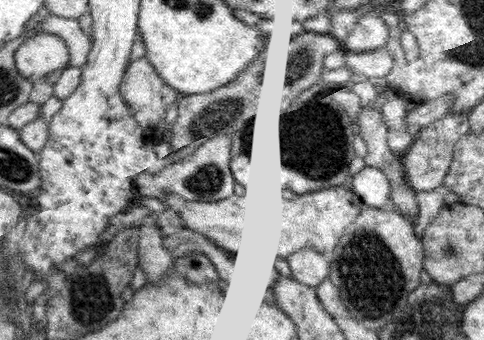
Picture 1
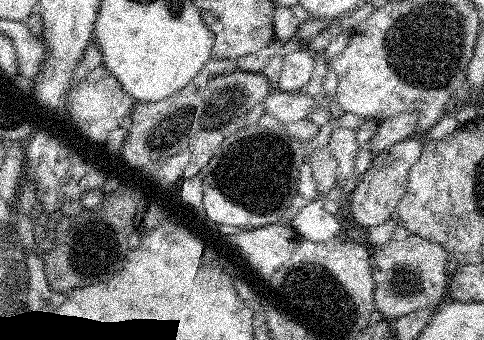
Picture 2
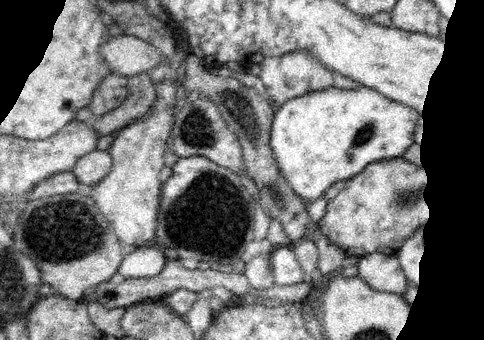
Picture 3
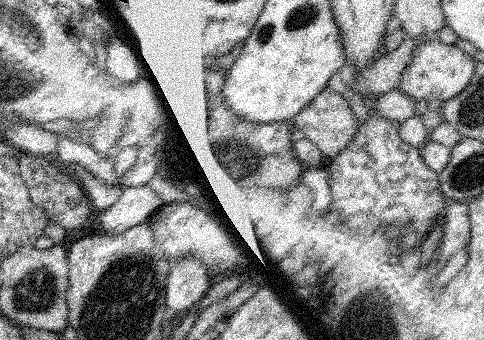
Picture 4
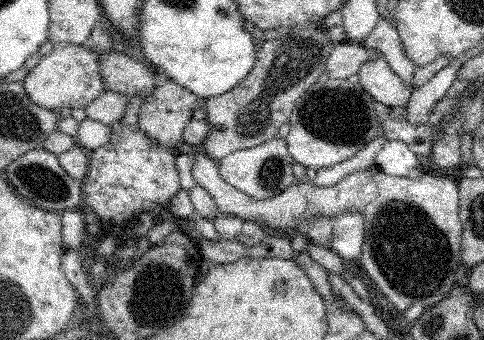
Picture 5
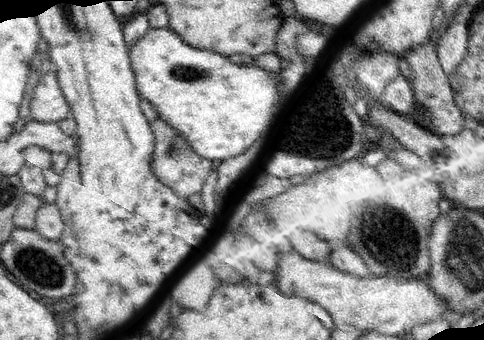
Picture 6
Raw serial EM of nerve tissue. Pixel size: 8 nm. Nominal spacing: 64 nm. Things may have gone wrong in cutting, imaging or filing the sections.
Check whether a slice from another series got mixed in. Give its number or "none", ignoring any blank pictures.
none

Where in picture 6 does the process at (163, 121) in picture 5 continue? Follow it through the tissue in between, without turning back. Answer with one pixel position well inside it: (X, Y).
(176, 166)

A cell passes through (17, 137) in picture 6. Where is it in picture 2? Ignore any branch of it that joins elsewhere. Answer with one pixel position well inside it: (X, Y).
(28, 52)

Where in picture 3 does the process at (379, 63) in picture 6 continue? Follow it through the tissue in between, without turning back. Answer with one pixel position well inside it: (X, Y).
(199, 317)

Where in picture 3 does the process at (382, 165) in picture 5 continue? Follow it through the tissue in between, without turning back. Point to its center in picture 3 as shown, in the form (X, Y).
(149, 260)

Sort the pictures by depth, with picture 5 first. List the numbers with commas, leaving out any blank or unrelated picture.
5, 4, 2, 1, 3, 6

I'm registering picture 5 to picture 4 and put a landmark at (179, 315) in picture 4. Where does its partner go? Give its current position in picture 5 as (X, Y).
(352, 266)

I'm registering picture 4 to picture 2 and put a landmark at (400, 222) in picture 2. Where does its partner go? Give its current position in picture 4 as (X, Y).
(36, 230)

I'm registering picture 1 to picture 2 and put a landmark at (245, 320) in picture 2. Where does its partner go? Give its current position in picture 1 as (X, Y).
(282, 329)

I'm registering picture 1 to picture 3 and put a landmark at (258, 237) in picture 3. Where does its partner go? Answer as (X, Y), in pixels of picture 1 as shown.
(344, 74)

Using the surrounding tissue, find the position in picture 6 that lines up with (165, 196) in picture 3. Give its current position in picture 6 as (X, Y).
(314, 165)

